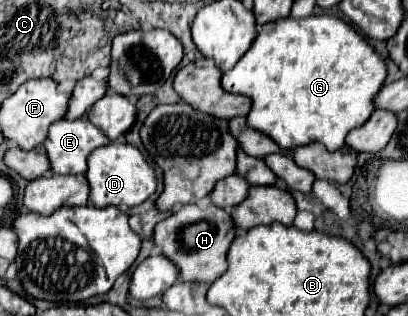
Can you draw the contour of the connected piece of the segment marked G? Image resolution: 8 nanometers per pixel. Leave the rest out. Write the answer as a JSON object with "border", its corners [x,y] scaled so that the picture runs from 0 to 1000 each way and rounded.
{"border":[[[755,51],[740,63],[672,63],[637,82],[613,158],[569,222],[544,234],[539,266],[554,291],[593,297],[618,316],[603,392],[623,411],[637,411],[642,424],[657,424],[686,468],[711,475],[784,449],[799,462],[799,475],[828,475],[843,462],[848,424],[907,373],[917,348],[912,310],[936,278],[941,247],[941,190],[853,70],[824,51]]]}

